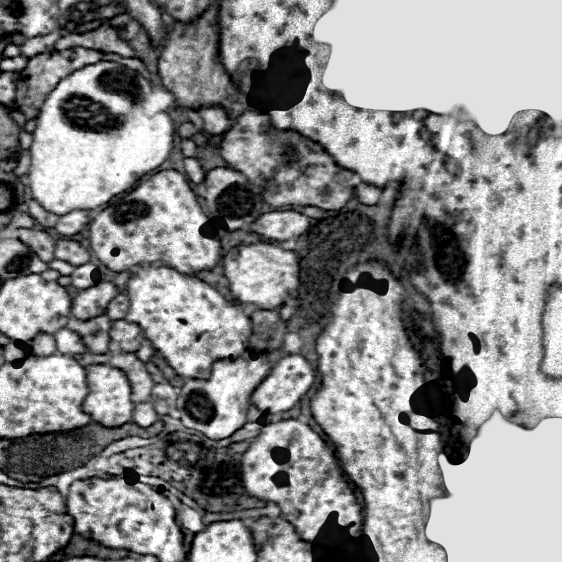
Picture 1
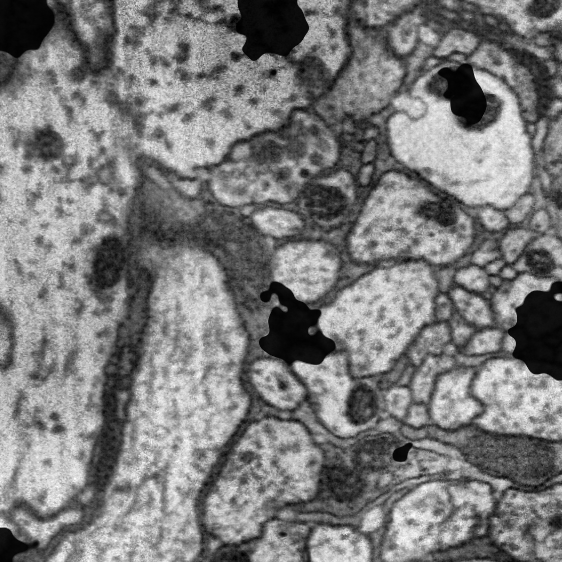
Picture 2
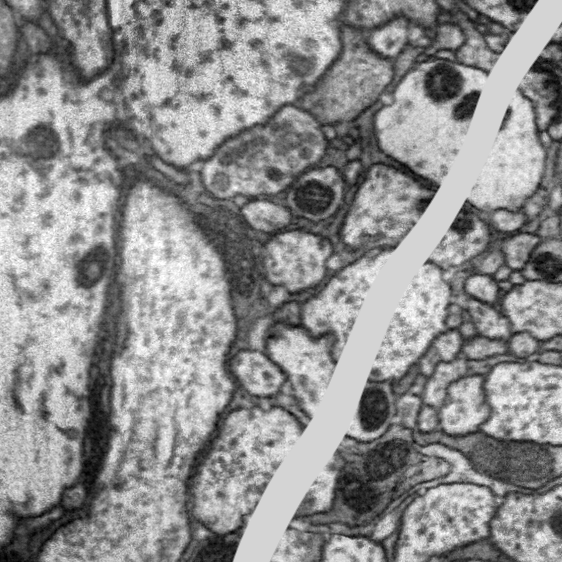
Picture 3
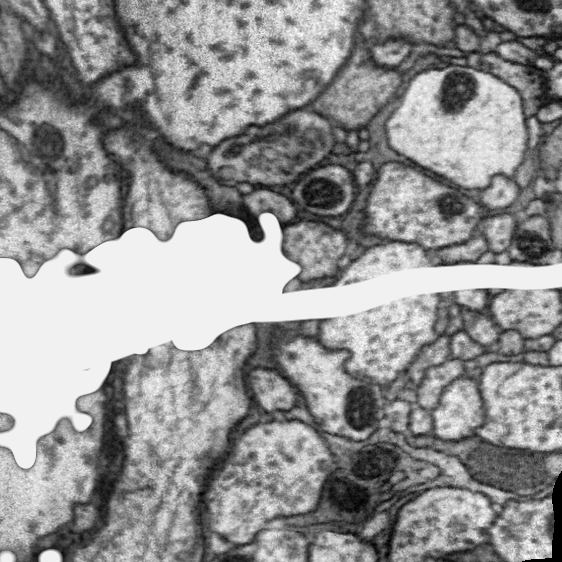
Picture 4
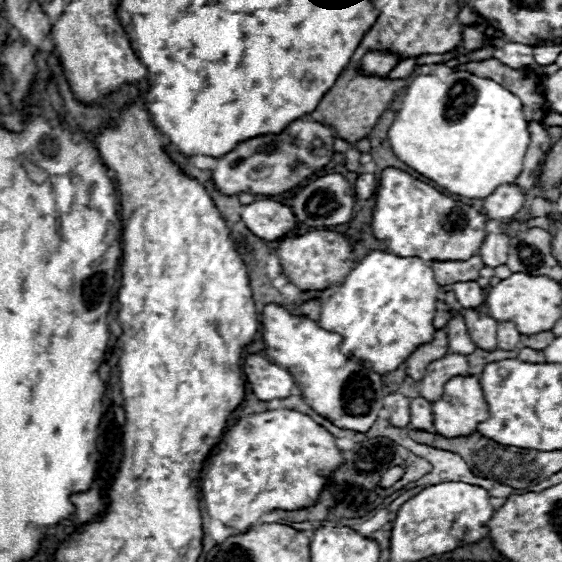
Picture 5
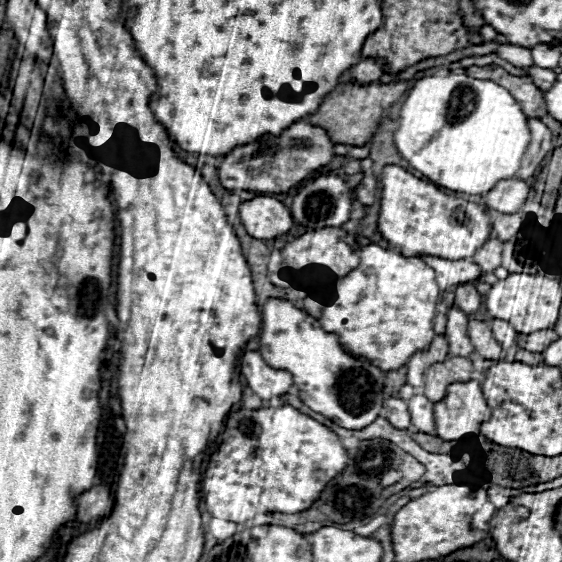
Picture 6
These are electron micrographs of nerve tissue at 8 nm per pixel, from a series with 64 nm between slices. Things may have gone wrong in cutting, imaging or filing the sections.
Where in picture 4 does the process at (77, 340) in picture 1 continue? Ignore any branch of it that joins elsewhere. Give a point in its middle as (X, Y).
(462, 347)

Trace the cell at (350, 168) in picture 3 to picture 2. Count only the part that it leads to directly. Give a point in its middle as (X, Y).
(366, 174)

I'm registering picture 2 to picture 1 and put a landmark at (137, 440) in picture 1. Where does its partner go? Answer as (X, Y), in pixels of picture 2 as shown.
(424, 440)

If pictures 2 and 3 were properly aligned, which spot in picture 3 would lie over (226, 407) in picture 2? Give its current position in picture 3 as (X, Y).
(209, 398)

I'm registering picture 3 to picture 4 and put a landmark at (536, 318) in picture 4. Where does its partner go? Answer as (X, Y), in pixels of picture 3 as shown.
(546, 318)

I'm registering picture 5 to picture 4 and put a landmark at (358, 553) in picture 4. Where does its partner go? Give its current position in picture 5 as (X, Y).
(357, 549)

